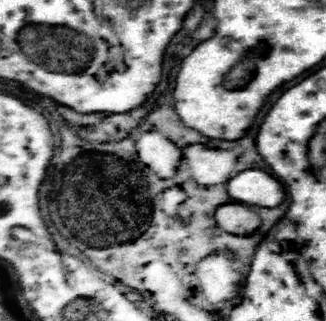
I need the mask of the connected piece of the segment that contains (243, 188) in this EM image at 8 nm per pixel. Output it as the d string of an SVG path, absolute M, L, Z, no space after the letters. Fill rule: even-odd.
M230 179L228 181L228 195L244 205L256 207L278 207L286 193L282 183L274 179Z

